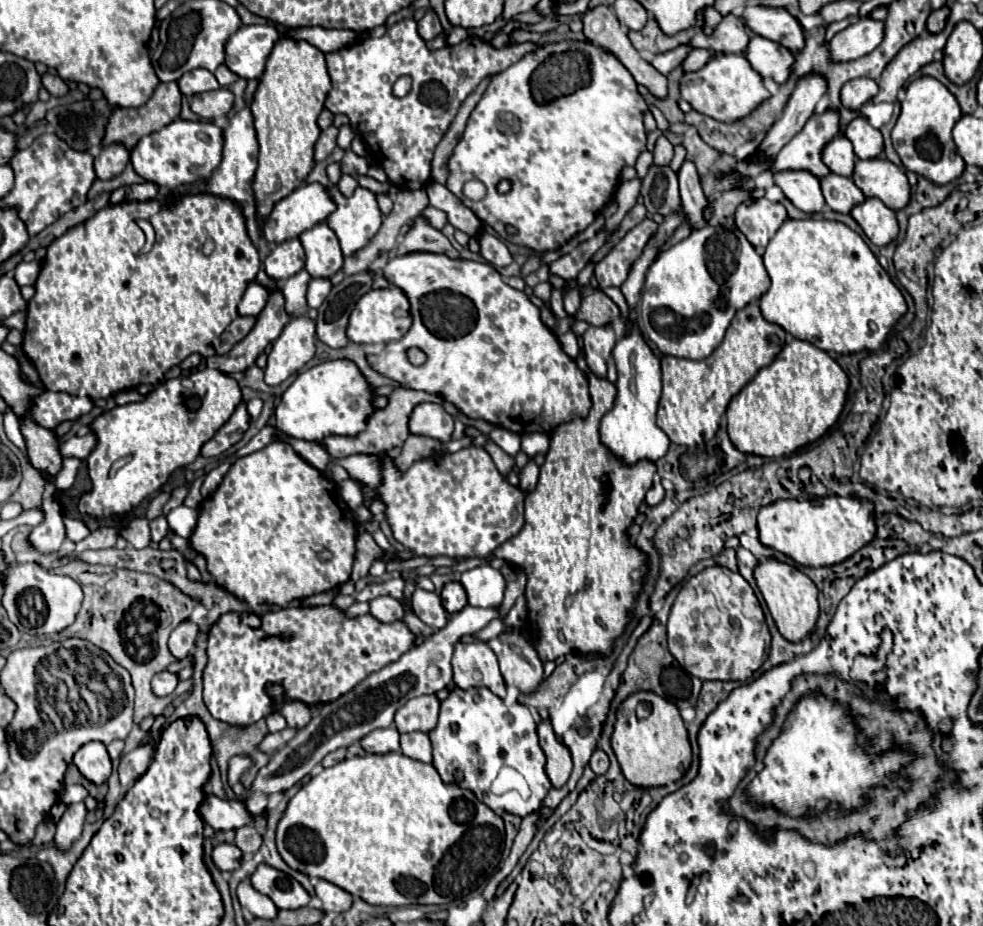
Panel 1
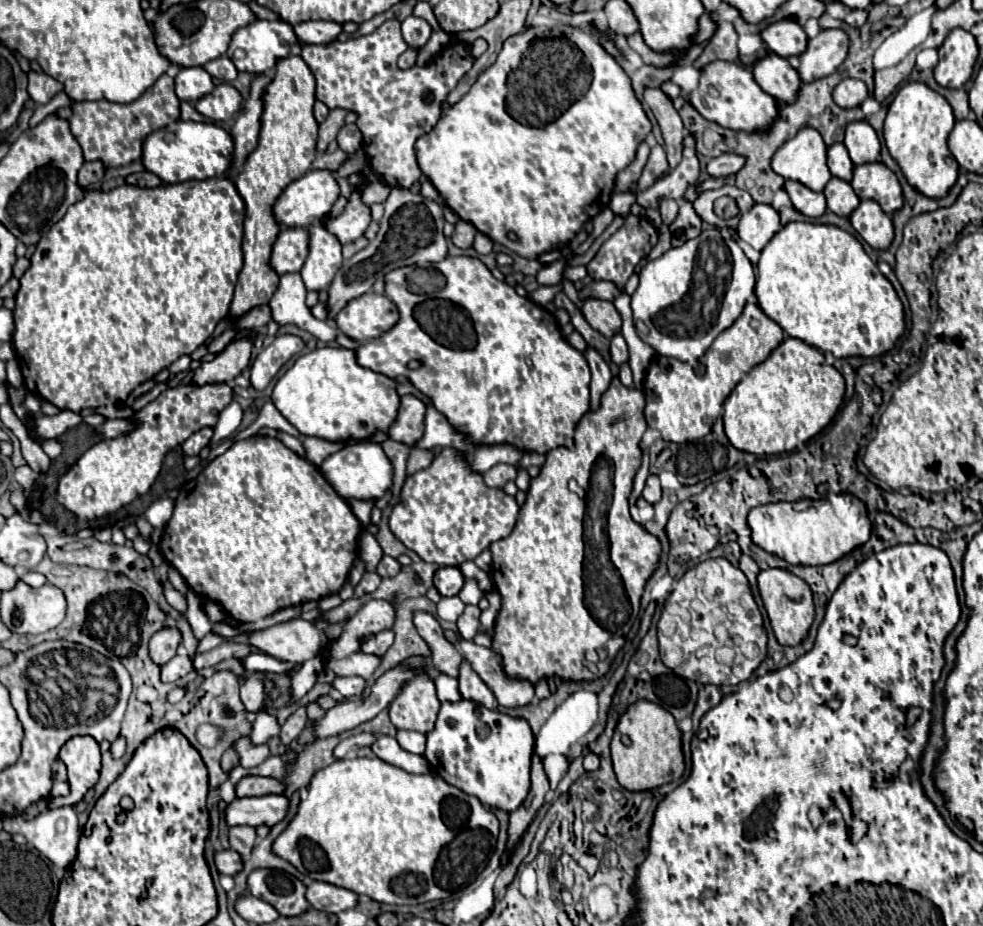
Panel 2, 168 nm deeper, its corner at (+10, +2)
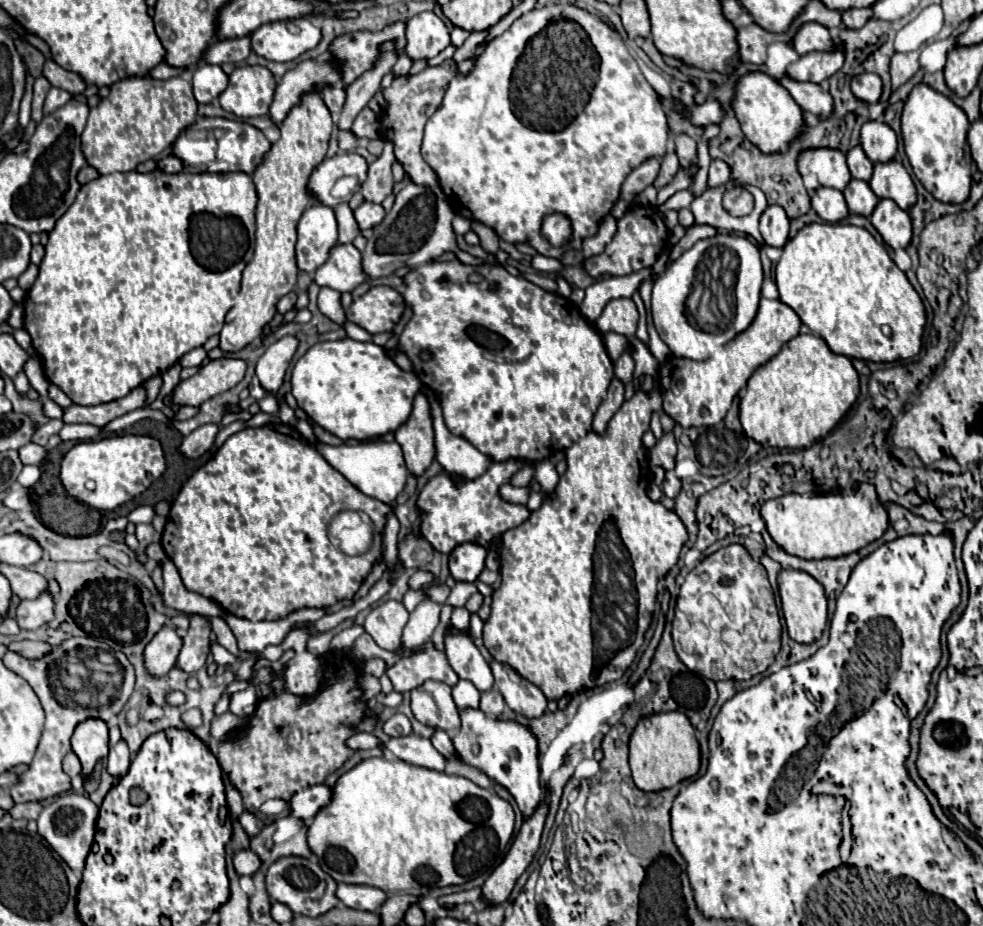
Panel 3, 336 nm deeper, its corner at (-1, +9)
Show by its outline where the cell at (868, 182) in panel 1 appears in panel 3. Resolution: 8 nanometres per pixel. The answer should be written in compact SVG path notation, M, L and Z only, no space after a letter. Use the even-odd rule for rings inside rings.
M896 160L874 164L874 174L868 184L878 198L890 198L904 210L910 210L916 204L914 182L908 170Z

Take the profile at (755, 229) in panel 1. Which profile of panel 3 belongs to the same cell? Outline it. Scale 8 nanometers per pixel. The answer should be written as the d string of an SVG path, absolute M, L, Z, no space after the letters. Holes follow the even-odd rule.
M768 206L760 216L760 234L768 246L782 248L788 242L790 220L782 208Z

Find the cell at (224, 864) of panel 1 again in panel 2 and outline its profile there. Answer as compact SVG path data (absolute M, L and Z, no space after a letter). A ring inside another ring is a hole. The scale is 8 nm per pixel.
M223 849L223 851L217 851L215 853L215 865L219 869L219 873L225 873L225 875L235 875L241 871L243 863L241 863L241 855L233 849Z

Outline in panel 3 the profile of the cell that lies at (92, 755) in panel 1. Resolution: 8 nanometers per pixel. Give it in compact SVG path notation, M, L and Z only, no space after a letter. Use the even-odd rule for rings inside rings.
M88 718L80 722L72 736L72 750L82 762L82 774L88 776L96 762L108 756L108 728L100 718Z

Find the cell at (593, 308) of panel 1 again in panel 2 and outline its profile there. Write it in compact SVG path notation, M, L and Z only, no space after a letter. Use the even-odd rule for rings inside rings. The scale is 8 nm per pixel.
M585 299L581 313L587 319L587 323L595 331L603 333L605 337L611 337L621 329L621 317L619 317L619 313L617 313L617 309L613 307L611 301Z

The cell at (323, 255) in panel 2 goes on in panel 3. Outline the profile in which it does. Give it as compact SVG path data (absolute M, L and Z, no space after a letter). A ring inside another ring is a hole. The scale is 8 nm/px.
M336 244L326 264L314 274L318 286L328 286L338 292L352 292L366 280L368 274L362 270L362 254L354 244Z

